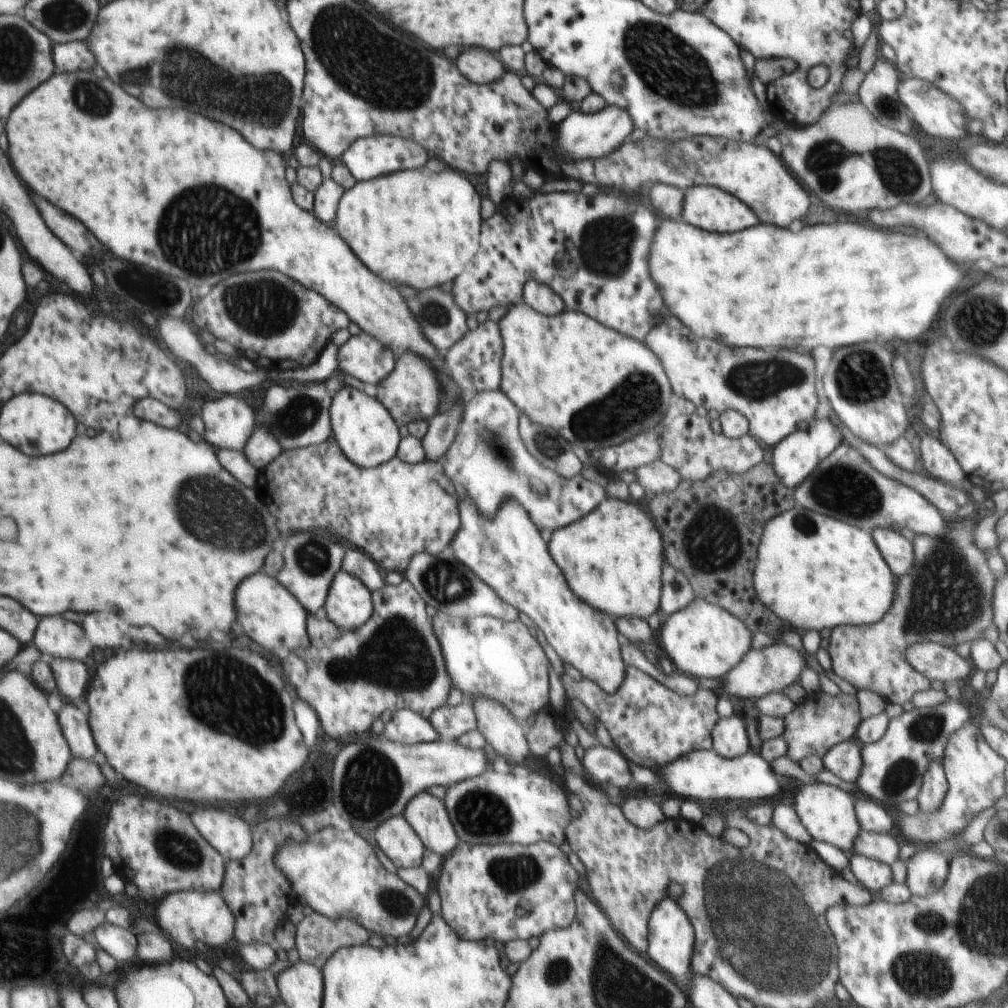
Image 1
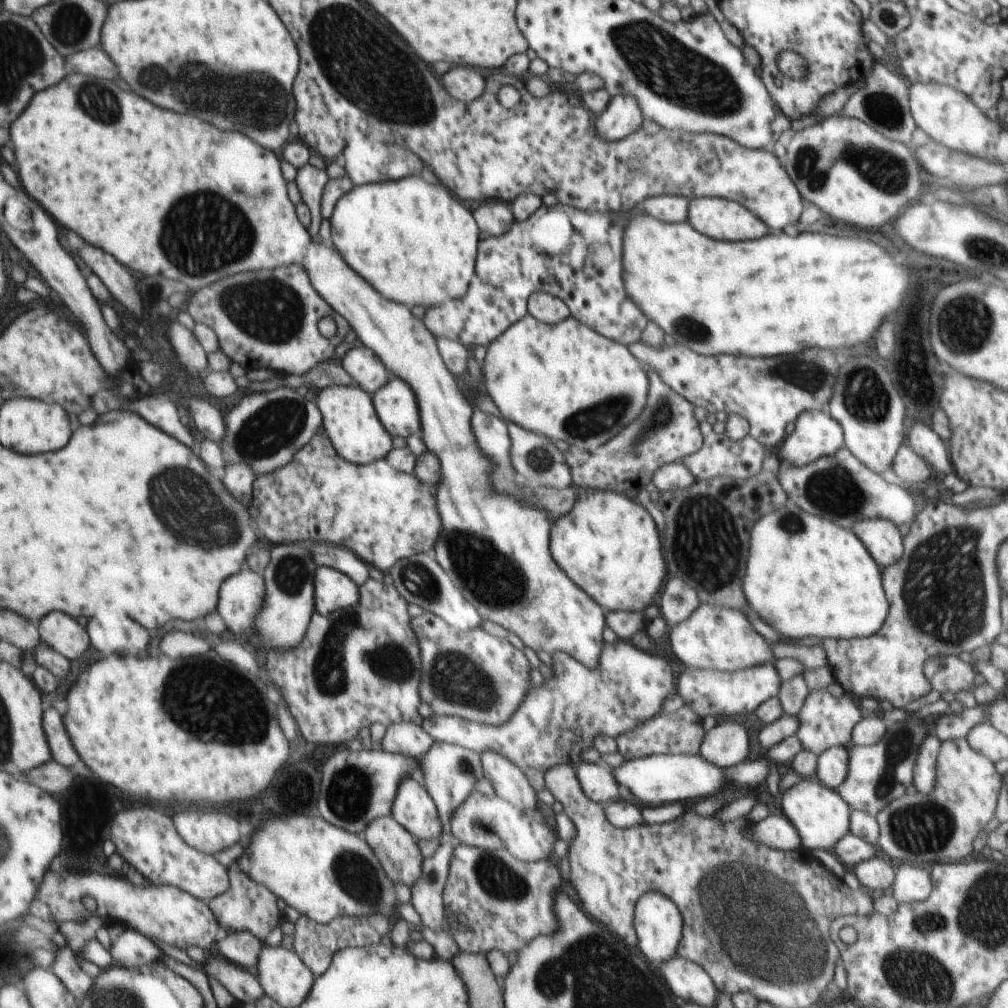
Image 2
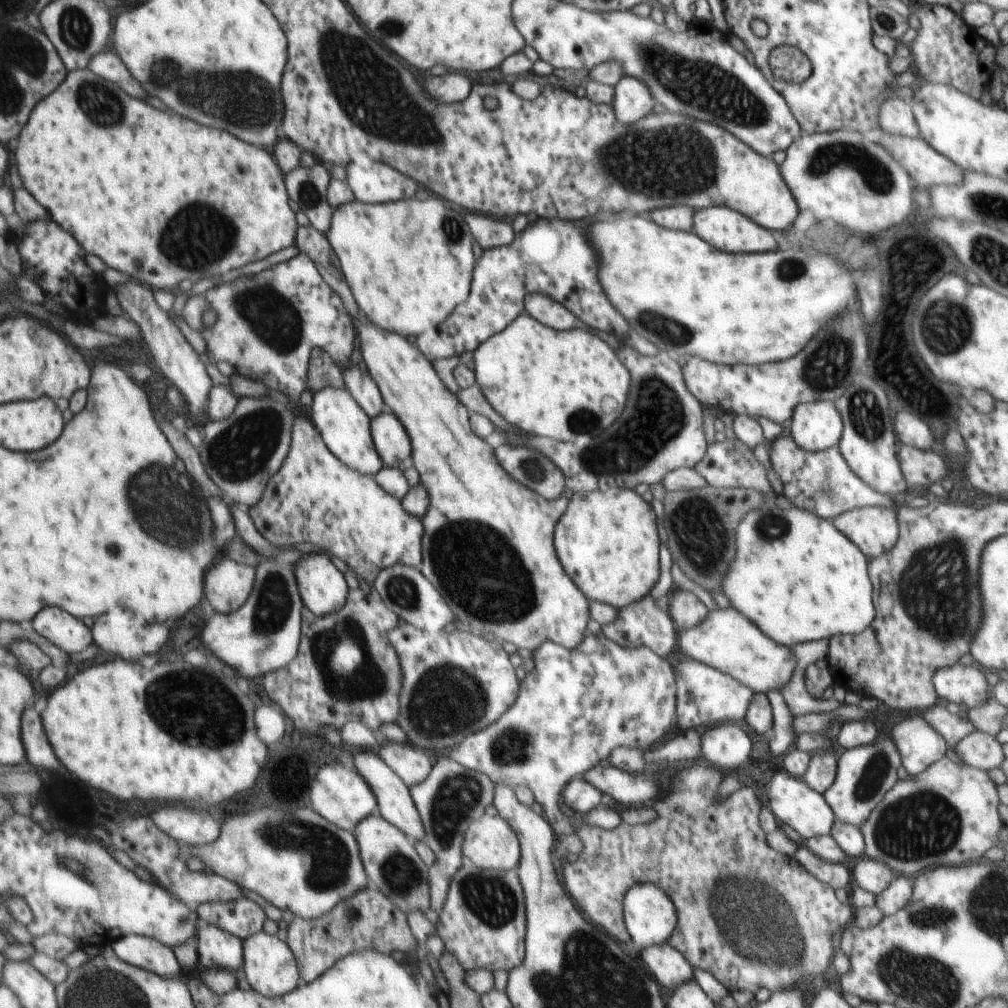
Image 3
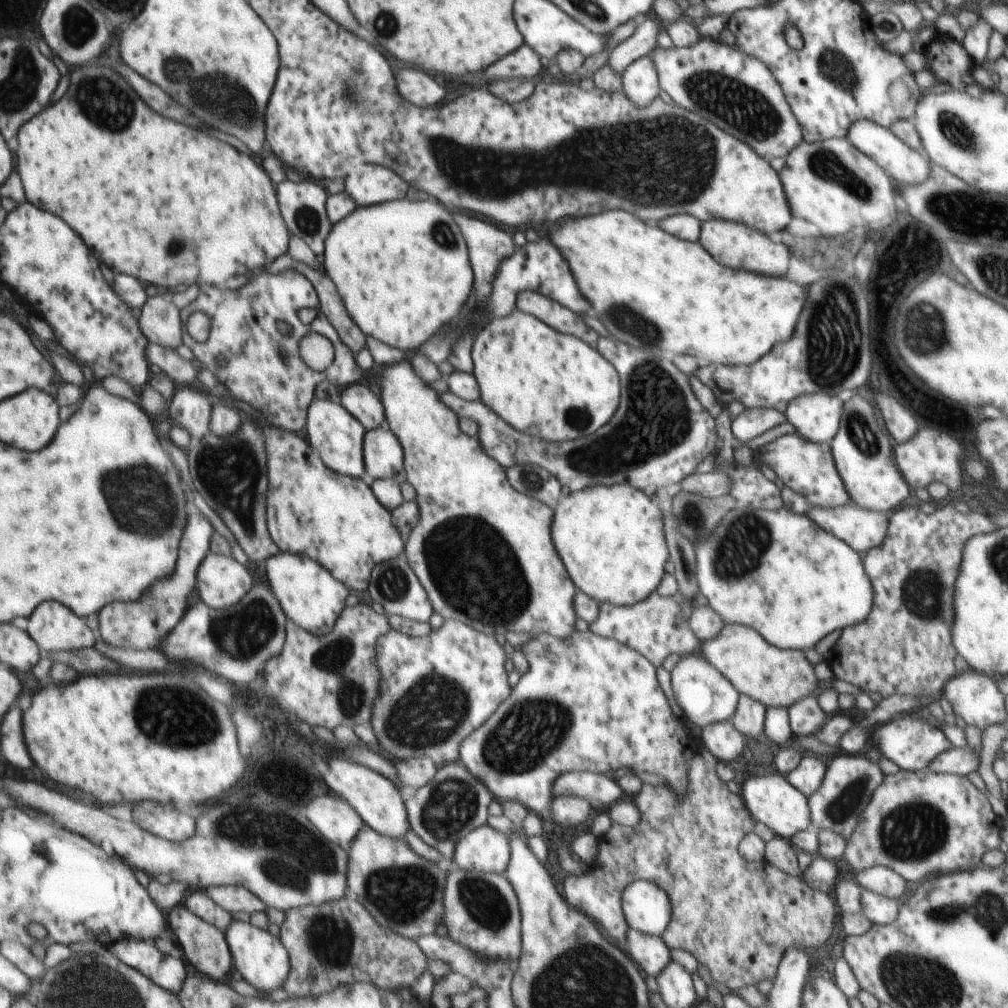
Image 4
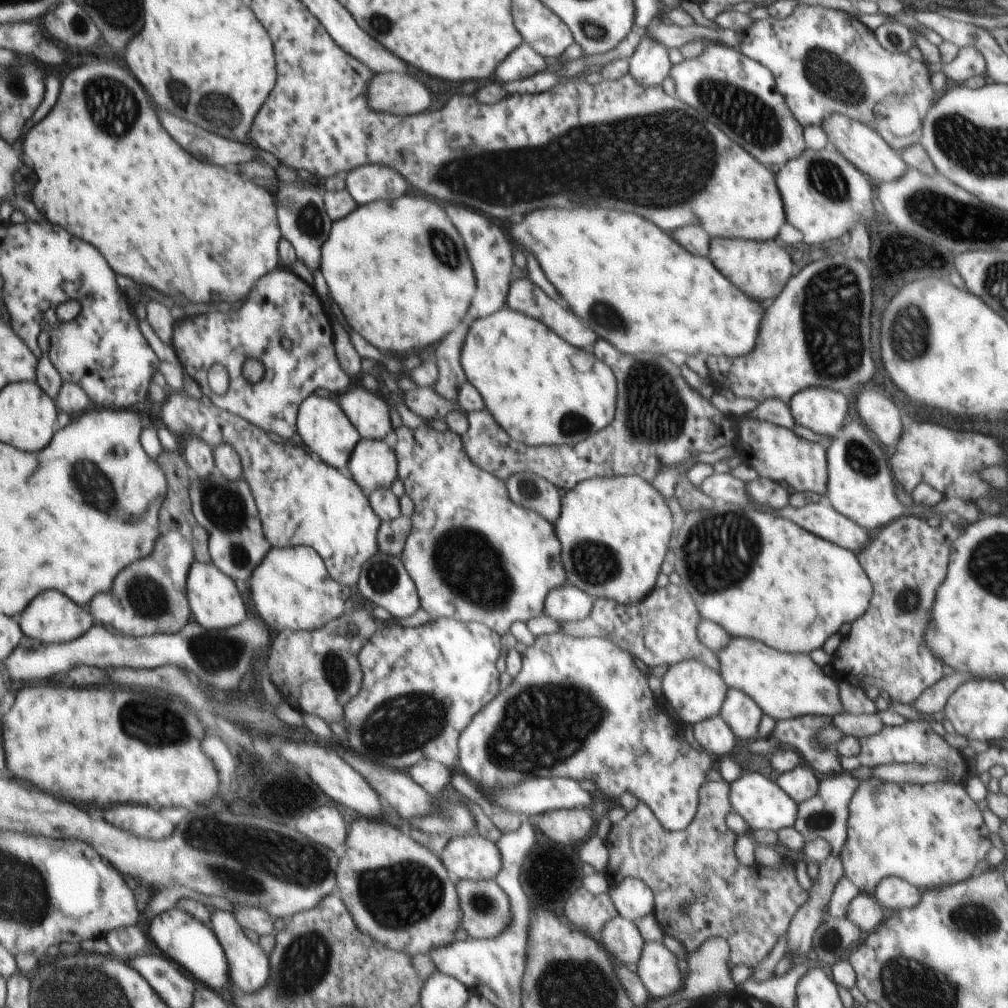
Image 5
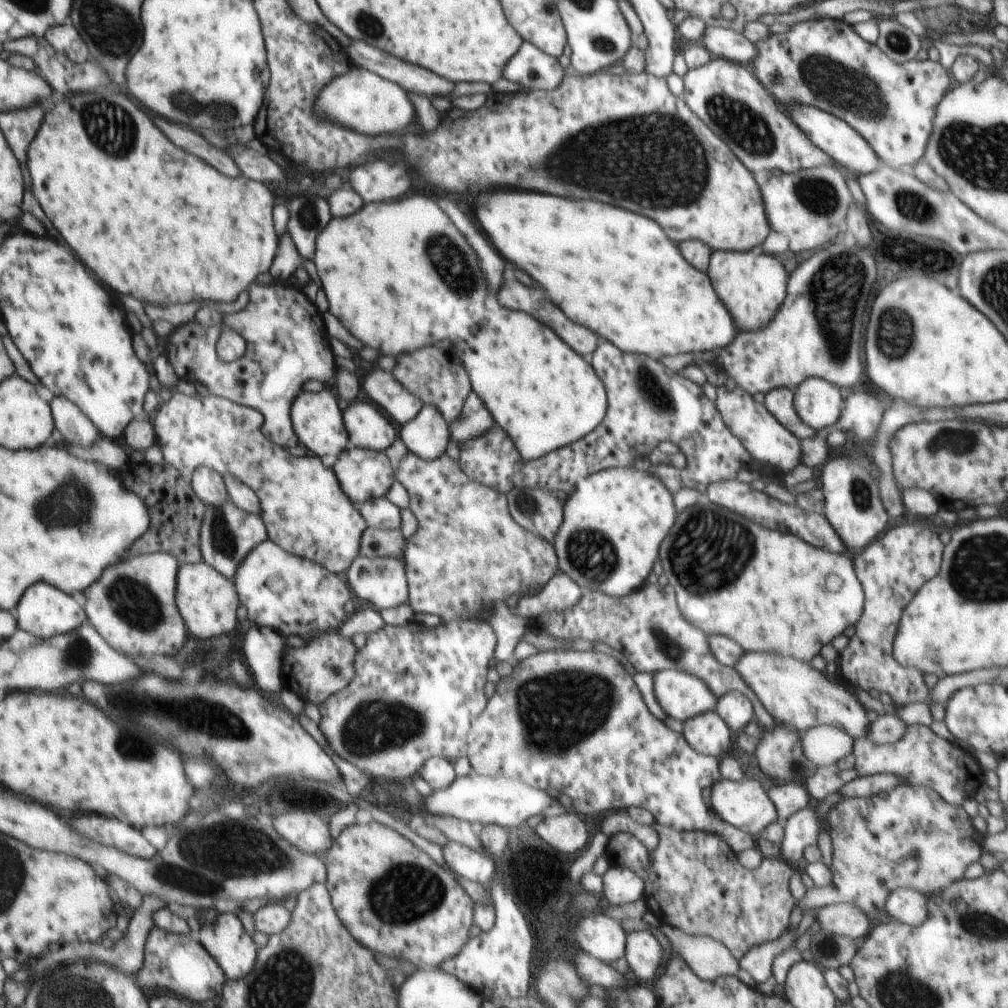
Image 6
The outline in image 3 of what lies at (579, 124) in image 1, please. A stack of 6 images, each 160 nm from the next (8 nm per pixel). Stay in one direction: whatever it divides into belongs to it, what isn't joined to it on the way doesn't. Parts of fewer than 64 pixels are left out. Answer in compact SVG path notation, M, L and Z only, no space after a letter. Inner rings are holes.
M624 75L615 84L613 109L621 123L632 124L644 118L656 105L648 85L639 78Z

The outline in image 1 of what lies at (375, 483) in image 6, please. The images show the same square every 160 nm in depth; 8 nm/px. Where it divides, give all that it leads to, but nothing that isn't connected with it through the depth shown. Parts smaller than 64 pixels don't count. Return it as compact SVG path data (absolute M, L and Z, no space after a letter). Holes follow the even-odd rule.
M413 353L398 354L391 373L377 384L376 398L390 413L396 424L430 420L438 414L443 392L431 364Z

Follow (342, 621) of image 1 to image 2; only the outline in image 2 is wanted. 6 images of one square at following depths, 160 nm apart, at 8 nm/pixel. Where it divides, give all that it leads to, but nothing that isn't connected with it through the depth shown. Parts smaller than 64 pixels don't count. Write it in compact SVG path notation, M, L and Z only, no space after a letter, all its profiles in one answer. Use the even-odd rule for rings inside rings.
M317 566L314 578L315 612L327 617L359 601L359 586L332 567Z

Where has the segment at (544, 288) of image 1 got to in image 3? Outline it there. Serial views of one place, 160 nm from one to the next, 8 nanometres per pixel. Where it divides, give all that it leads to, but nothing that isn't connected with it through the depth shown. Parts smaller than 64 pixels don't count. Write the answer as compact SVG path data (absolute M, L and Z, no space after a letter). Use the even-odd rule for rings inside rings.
M530 293L525 296L524 312L544 326L559 331L569 331L584 327L581 320L572 314L562 303L556 302L547 294Z

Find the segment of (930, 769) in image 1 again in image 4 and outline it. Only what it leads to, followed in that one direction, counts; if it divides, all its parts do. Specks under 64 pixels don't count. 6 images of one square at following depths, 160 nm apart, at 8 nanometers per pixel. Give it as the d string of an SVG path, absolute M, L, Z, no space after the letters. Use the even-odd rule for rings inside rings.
M910 713L900 717L895 717L888 721L873 734L873 745L882 753L882 758L888 758L896 763L901 769L916 771L927 768L927 764L940 752L944 752L951 747L947 736L938 728L930 725L927 719L916 717Z

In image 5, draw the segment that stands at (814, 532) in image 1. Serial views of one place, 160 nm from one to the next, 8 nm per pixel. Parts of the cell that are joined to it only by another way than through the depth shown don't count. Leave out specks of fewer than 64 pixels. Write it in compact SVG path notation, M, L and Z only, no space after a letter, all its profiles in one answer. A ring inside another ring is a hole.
M724 501L715 502L706 508L688 509L682 514L680 519L681 523L678 526L679 529L676 531L676 538L670 539L666 560L674 565L673 570L680 576L680 585L690 593L701 618L719 624L731 637L757 640L783 653L809 654L812 650L822 647L832 634L836 634L840 630L842 624L854 622L868 610L873 595L873 588L862 565L857 559L857 554L804 530L788 519L776 517L774 514L766 513L752 507L733 505Z

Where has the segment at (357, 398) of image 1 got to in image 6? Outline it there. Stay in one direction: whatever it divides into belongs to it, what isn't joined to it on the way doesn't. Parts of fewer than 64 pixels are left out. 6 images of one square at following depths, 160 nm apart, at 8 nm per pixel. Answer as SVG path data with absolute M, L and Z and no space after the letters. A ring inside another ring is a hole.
M326 388L319 392L300 391L291 402L290 420L299 442L302 442L310 452L314 452L317 457L325 454L337 456L344 449L350 448L343 412L339 409L336 396Z

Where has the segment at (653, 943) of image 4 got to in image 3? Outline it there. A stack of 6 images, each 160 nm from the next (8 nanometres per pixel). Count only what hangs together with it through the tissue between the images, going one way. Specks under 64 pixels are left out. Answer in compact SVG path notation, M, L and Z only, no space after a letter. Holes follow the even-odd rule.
M668 942L643 948L637 955L662 989L674 990L678 985L694 979L691 964Z

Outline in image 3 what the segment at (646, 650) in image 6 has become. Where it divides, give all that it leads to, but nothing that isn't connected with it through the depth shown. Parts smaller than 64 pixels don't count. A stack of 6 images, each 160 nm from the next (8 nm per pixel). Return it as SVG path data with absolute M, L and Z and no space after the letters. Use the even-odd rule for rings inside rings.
M650 593L633 605L617 609L613 622L601 626L601 632L616 644L623 647L648 647L663 659L667 659L674 650L678 631L669 611L660 609Z

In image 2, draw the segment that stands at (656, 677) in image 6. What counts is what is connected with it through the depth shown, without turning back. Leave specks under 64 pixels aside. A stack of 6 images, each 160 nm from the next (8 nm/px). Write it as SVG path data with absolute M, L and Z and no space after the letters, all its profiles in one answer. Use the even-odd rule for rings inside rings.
M774 662L736 672L690 668L678 678L677 694L701 719L754 712L766 699L777 697L781 682Z

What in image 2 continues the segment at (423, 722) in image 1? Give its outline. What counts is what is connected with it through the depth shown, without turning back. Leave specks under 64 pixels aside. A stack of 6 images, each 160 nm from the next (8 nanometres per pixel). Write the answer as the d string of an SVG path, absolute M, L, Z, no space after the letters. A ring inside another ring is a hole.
M400 721L387 727L381 748L389 753L418 759L429 751L434 742L418 723Z

